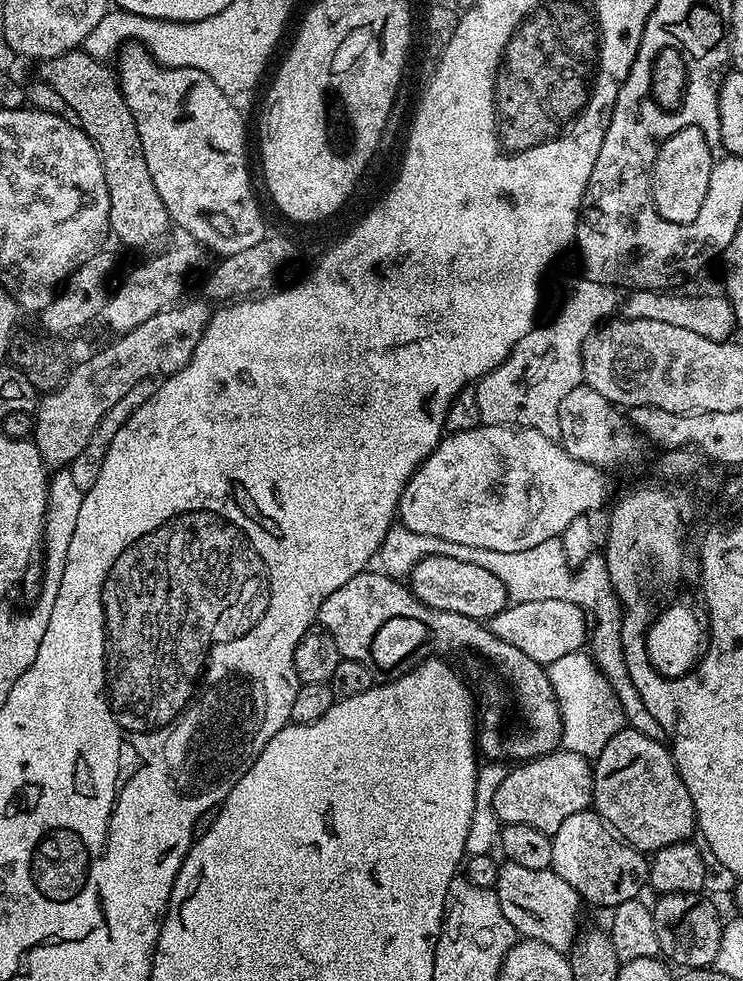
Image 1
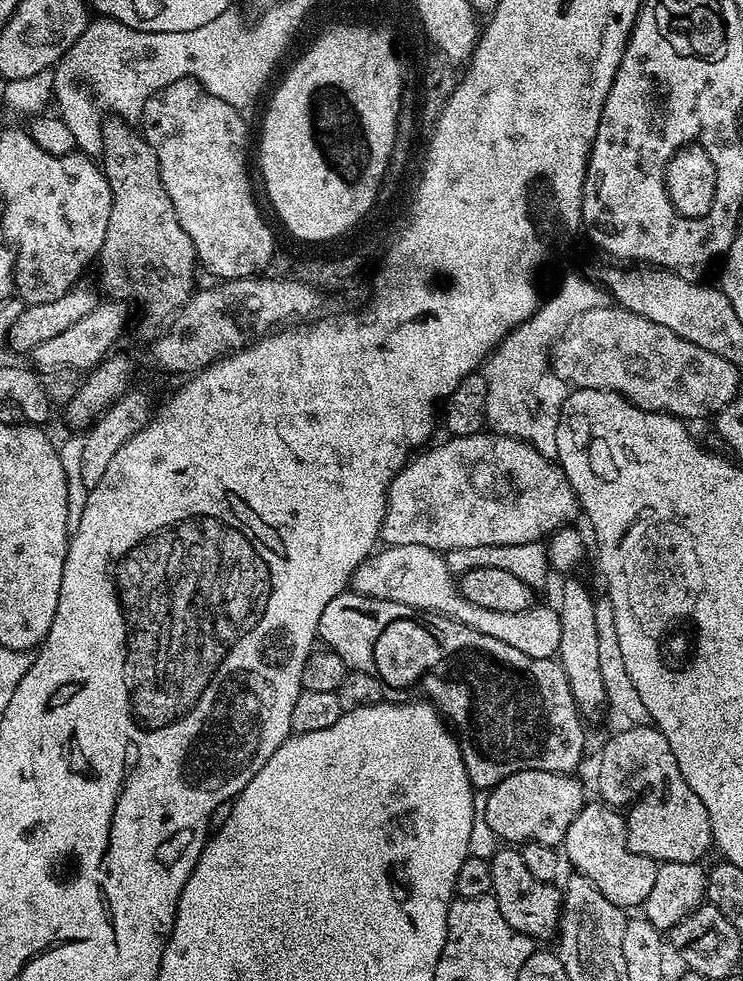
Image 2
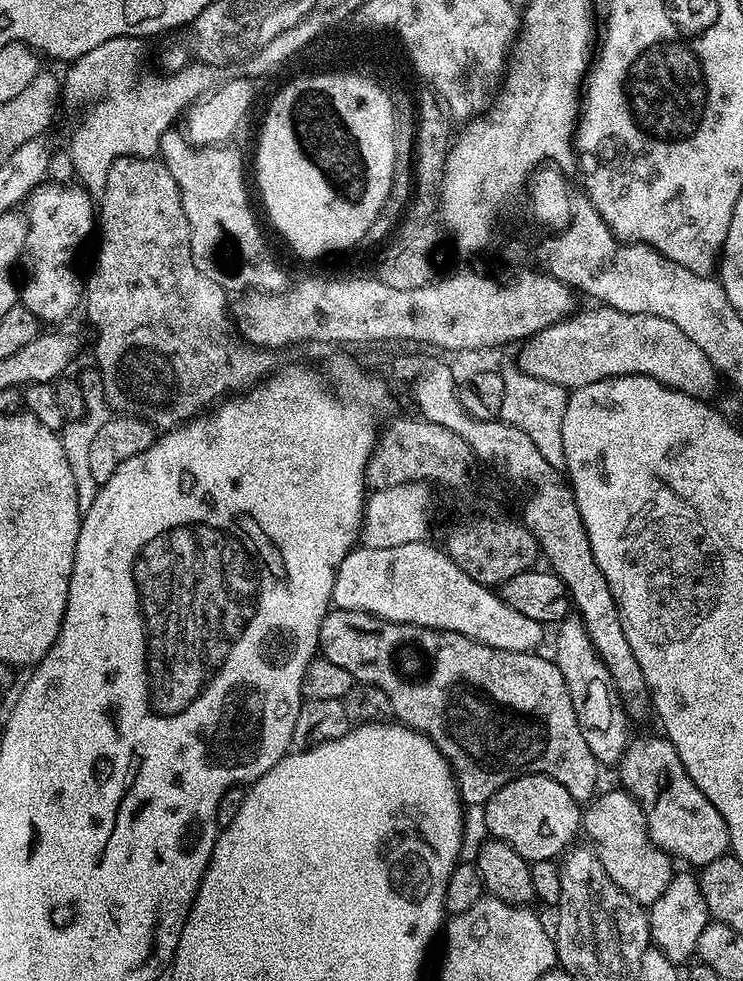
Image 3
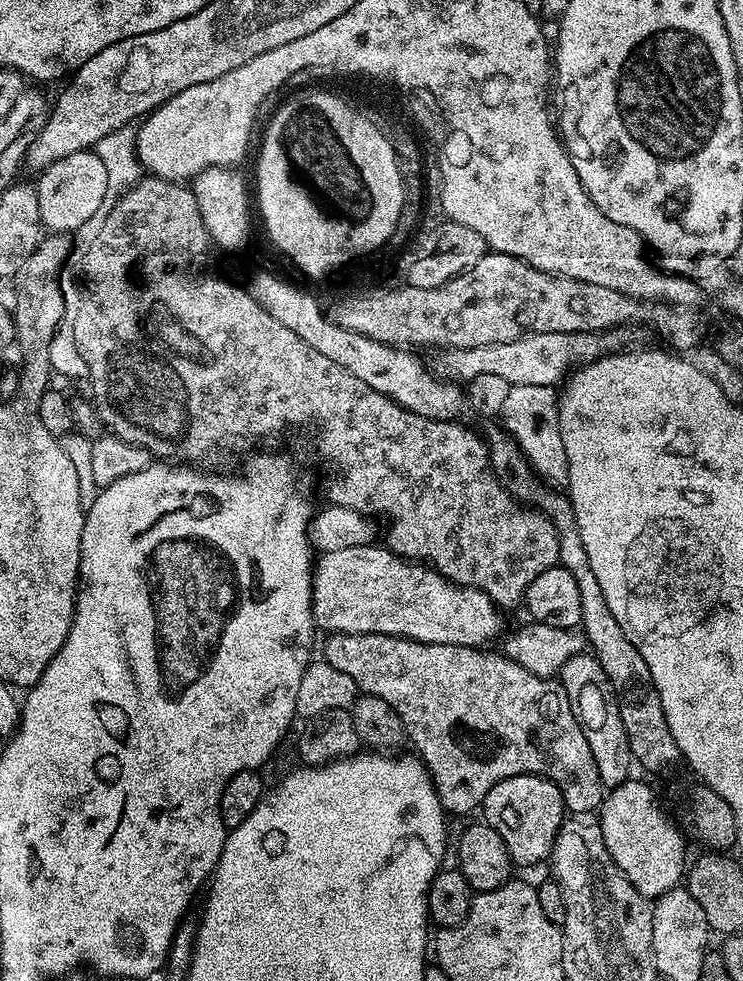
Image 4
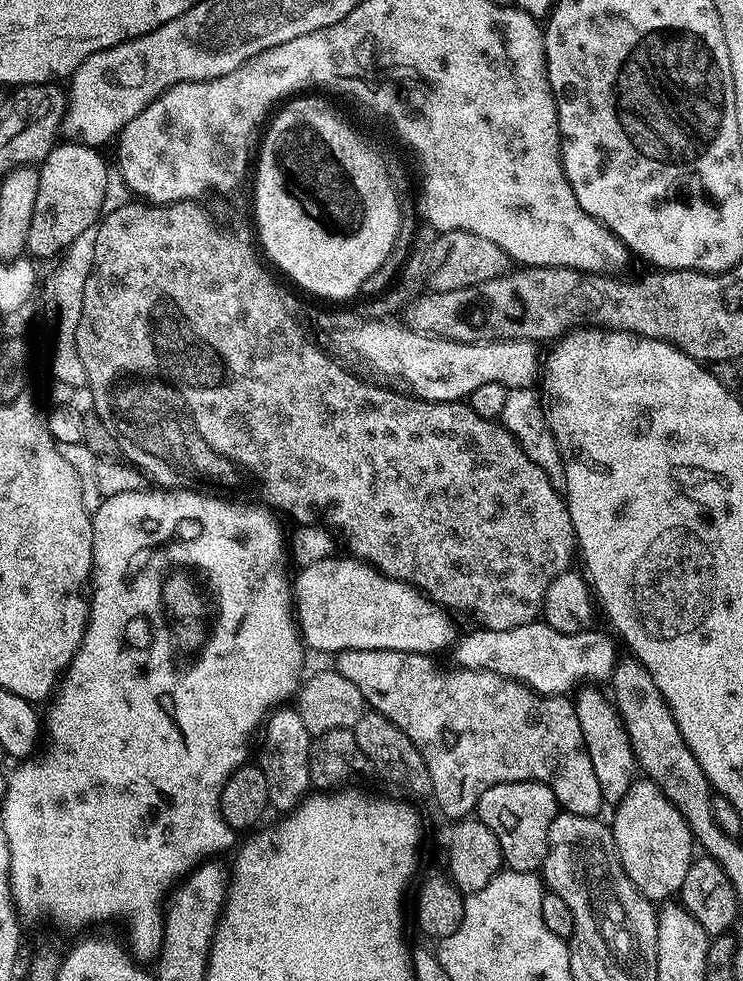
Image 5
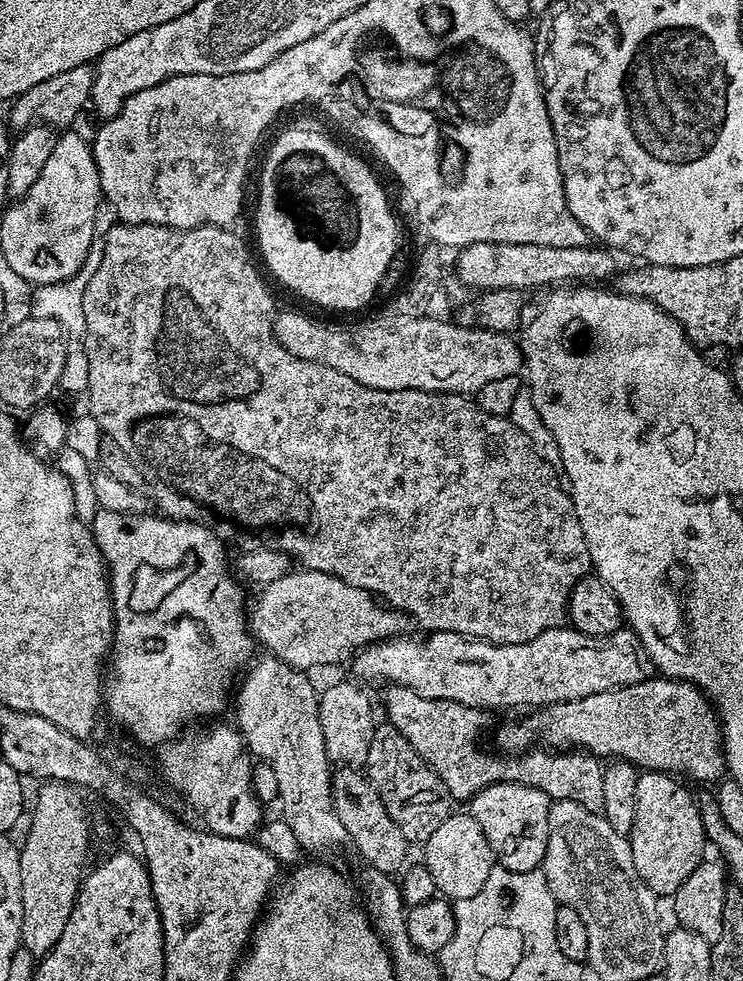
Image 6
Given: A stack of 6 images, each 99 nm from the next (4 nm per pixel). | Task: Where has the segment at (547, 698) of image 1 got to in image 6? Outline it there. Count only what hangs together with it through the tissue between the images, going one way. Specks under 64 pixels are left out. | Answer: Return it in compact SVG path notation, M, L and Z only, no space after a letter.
M389 683L384 692L387 723L398 729L402 738L442 778L453 801L471 801L486 786L525 784L547 794L548 799L569 800L586 806L586 810L603 813L602 778L604 764L591 752L583 750L529 750L519 754L497 754L480 748L485 713L449 700L424 698L412 688Z

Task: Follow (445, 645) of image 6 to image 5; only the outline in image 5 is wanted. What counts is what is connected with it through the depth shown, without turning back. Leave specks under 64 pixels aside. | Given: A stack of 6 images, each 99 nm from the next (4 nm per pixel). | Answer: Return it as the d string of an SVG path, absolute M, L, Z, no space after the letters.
M533 622L514 626L514 630L477 627L475 631L466 633L461 640L459 637L451 649L459 667L493 672L506 680L516 680L542 696L563 696L589 682L607 681L618 663L617 641L597 630L562 634L546 623Z

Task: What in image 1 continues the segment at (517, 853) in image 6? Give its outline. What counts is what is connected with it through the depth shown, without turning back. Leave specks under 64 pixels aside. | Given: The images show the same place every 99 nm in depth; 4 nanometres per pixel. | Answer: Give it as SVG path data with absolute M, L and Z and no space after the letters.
M565 750L548 752L533 760L509 767L494 795L494 813L501 825L525 824L549 834L558 830L570 814L589 811L592 803L592 770L590 760L582 754Z

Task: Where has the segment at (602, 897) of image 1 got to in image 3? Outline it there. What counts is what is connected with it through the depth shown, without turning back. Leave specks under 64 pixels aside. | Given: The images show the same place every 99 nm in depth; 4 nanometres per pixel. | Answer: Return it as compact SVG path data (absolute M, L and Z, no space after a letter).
M601 791L583 809L582 832L592 839L591 847L612 881L636 904L651 906L670 886L674 860L648 838L646 818L637 800L626 791L615 791Z

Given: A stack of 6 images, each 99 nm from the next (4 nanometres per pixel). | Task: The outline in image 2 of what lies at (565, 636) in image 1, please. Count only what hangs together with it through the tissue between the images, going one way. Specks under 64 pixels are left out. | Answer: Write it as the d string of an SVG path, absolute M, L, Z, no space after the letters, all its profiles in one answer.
M394 545L383 550L385 552L377 551L358 566L350 581L351 591L449 616L466 626L474 626L474 630L482 634L490 634L490 638L498 638L498 642L506 642L506 646L514 646L514 650L522 650L522 654L530 654L530 658L550 660L559 653L560 613L555 607L533 606L514 614L506 614L506 610L486 610L474 606L474 602L460 593L460 585L439 551L420 545Z

